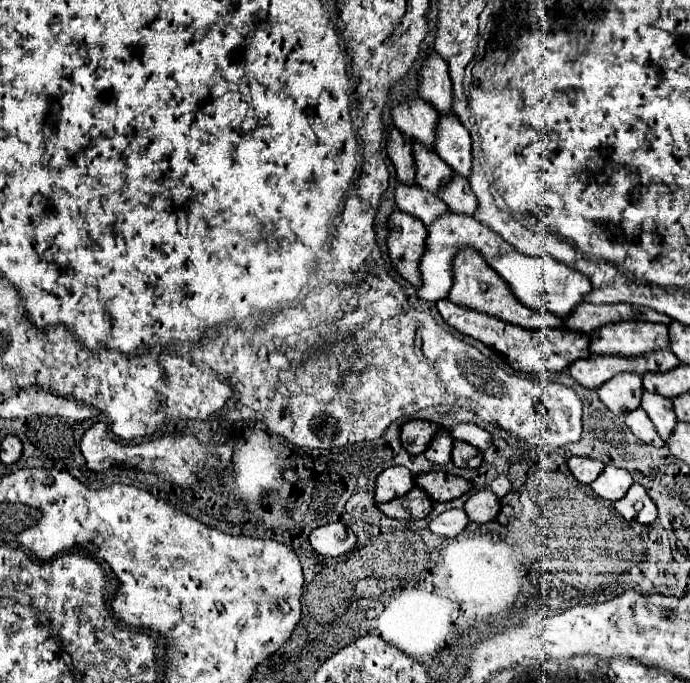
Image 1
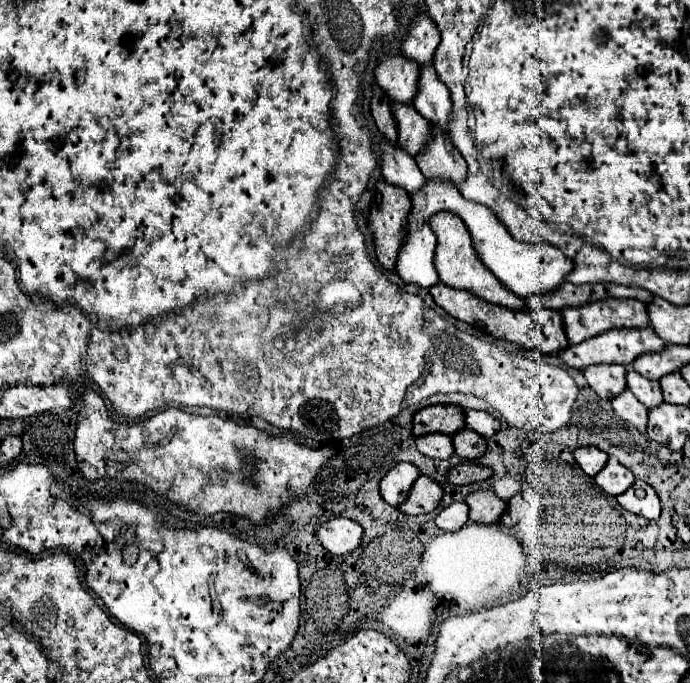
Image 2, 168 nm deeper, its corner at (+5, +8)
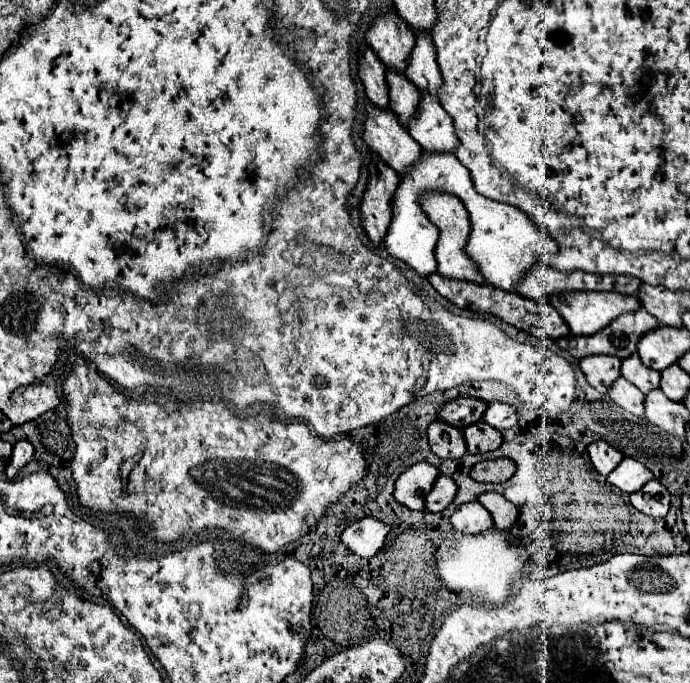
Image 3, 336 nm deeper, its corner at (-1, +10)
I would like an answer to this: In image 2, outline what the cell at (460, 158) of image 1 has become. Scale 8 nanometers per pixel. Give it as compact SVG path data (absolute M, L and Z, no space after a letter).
M420 68L418 96L414 96L414 108L430 120L430 124L448 132L448 118L452 112L452 100L448 96L446 84L436 76L434 68Z

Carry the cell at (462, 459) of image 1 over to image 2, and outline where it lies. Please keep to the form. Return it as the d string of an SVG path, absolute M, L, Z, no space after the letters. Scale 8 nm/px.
M470 428L458 430L458 434L452 436L452 442L454 442L456 454L466 460L476 460L476 458L484 456L484 452L486 452L486 438L478 436Z

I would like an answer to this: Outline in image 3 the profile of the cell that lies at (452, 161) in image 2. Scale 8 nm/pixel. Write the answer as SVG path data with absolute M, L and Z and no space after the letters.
M422 94L422 100L424 100L424 106L420 106L420 118L416 118L416 126L412 126L412 130L408 130L410 136L422 146L424 152L430 152L430 154L456 152L460 140L456 136L452 118L444 112L444 108L440 106L440 102L436 102L436 98L424 98L424 94Z

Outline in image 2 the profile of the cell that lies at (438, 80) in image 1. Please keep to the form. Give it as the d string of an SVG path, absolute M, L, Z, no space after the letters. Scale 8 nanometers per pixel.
M418 14L402 40L402 52L406 54L406 58L416 60L420 66L424 66L432 64L434 50L438 44L440 32L436 24L428 18L428 14Z

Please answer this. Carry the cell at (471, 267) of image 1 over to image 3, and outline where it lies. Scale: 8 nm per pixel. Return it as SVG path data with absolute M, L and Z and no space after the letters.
M432 192L426 194L422 198L422 208L426 212L426 216L438 226L440 230L440 238L436 244L436 260L438 260L438 274L446 276L446 278L454 278L454 280L466 280L466 282L476 282L476 284L486 284L486 280L482 278L480 270L476 268L476 264L472 262L472 258L466 254L466 244L468 244L468 236L470 236L470 214L464 208L464 204L452 196L452 194L442 194L442 192Z

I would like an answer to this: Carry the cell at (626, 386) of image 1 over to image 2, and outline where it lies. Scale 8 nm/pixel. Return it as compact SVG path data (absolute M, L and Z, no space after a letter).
M592 364L582 370L588 386L600 396L612 400L622 390L626 390L626 370L620 364Z

